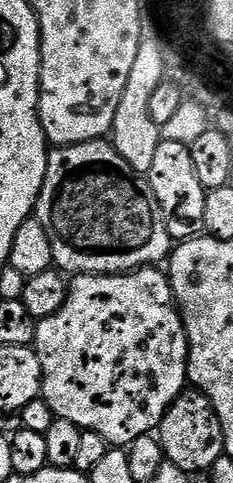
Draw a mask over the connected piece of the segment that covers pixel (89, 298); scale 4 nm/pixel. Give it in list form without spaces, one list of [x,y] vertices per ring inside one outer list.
[[[144,266],[142,270],[131,270],[127,274],[77,274],[70,279],[67,299],[61,304],[61,312],[53,312],[53,316],[38,319],[39,327],[35,337],[34,348],[37,356],[41,356],[41,372],[43,373],[43,399],[53,408],[56,418],[69,420],[69,424],[77,424],[82,431],[92,430],[97,436],[105,436],[105,440],[112,447],[127,448],[130,442],[143,438],[147,433],[158,431],[165,412],[181,396],[181,392],[188,389],[187,376],[187,330],[183,327],[183,317],[179,315],[179,308],[175,304],[175,297],[171,291],[171,279],[162,269]]]

